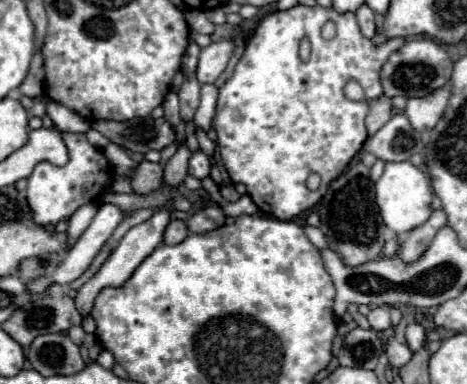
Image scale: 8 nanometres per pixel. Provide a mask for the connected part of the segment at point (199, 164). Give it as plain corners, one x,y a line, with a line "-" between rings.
197,150
191,154
191,160
189,160
189,174
195,176
195,178
205,178
209,176
209,170
211,170
211,164
209,164
209,158
203,150

